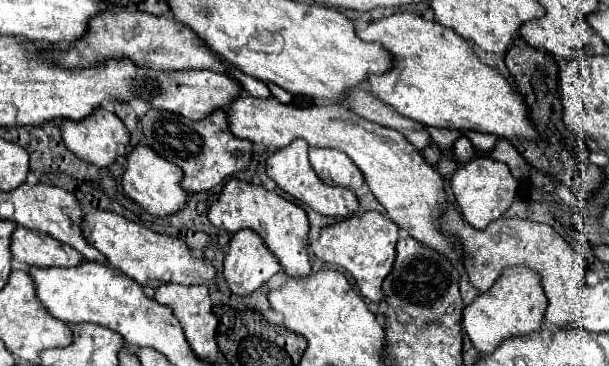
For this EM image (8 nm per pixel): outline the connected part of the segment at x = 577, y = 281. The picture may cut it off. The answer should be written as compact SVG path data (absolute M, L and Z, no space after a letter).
M451 204L445 208L443 230L445 228L465 248L467 258L463 266L467 270L469 282L479 292L487 292L497 282L497 278L503 274L505 268L525 266L541 276L541 286L549 300L545 324L553 330L565 330L577 324L577 314L573 314L573 310L567 308L567 300L569 300L567 294L569 290L579 290L585 286L587 260L579 256L559 234L555 234L551 226L529 222L529 220L519 220L519 218L499 218L491 226L483 230L475 230L467 222L461 220L461 212L455 210L455 204Z

